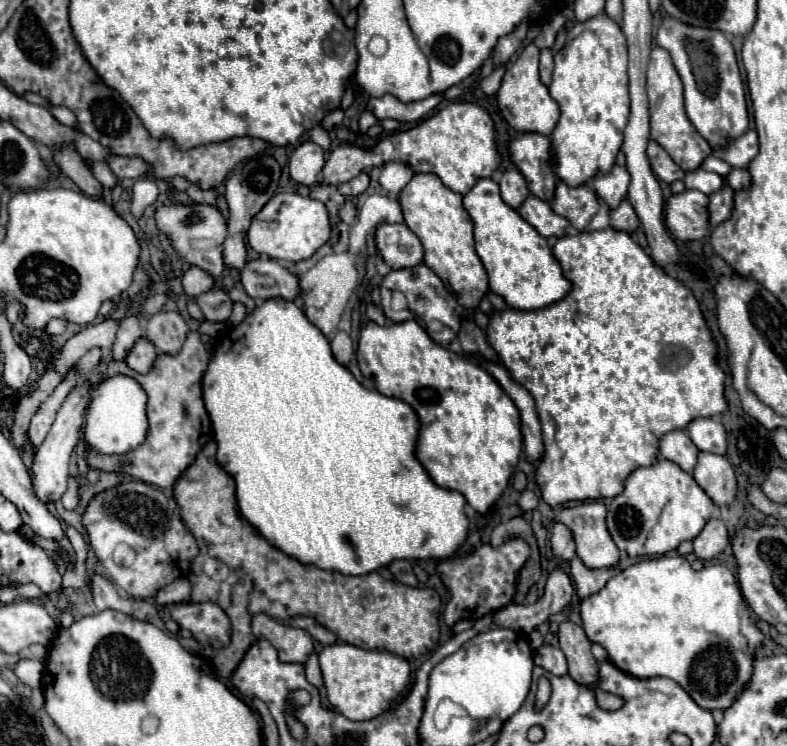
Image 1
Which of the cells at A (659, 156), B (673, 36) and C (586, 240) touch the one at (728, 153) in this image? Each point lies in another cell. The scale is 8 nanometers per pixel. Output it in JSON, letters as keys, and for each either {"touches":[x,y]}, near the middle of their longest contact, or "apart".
{"A":"apart","B":{"touches":[730,140]},"C":"apart"}

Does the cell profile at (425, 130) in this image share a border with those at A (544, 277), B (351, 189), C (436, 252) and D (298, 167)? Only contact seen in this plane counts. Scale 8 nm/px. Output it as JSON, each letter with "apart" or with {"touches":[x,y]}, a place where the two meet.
{"A":{"touches":[475,184]},"B":{"touches":[353,177]},"C":{"touches":[441,181]},"D":{"touches":[323,165]}}

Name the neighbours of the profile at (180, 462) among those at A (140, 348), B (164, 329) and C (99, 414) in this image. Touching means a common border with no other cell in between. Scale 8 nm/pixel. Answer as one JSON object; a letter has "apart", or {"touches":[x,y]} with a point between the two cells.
{"A":{"touches":[140,372]},"B":{"touches":[179,351]},"C":{"touches":[145,414]}}

